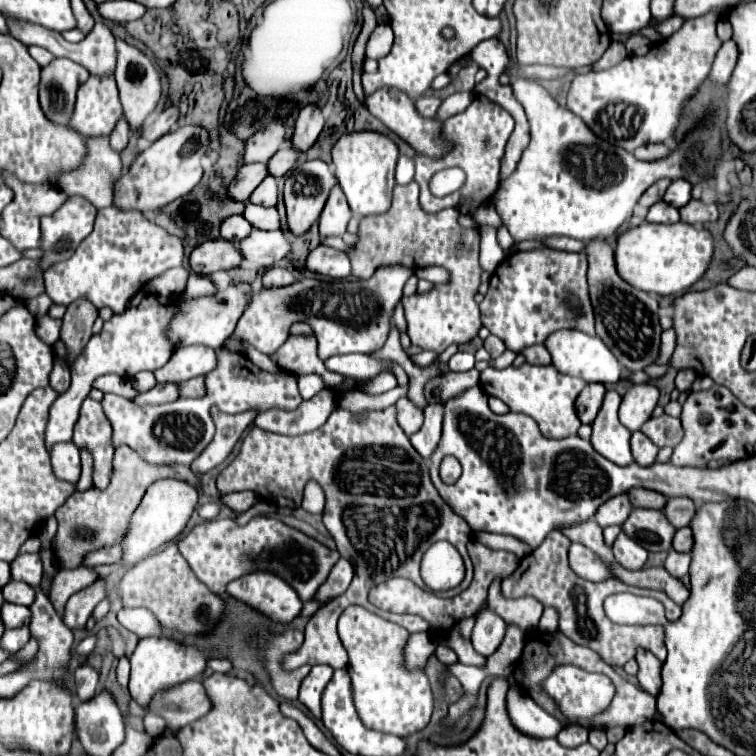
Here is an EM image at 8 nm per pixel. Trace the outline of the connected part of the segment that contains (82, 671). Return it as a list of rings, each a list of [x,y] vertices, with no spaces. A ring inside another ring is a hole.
[[[82,665],[74,671],[74,681],[76,681],[76,695],[80,701],[88,701],[90,697],[96,695],[98,691],[98,671],[92,669],[90,665]]]

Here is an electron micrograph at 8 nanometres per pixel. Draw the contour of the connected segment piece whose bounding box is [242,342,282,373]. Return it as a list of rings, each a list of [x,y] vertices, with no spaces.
[[[243,342],[242,345],[248,355],[248,358],[262,370],[268,371],[270,373],[279,373],[280,371],[282,371],[277,365],[275,365],[271,361],[268,355],[259,352],[247,342]]]

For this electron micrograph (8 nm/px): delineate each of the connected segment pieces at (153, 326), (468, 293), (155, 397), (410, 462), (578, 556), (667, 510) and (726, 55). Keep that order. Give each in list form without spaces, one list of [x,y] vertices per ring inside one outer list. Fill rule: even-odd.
[[[190,273],[186,289],[182,291],[182,295],[178,295],[174,299],[168,299],[162,295],[148,295],[142,299],[142,303],[138,307],[132,307],[120,315],[112,315],[112,319],[106,321],[102,331],[88,341],[82,355],[72,365],[72,385],[66,393],[62,393],[54,401],[54,405],[50,409],[50,421],[46,427],[48,449],[58,441],[72,439],[72,429],[74,429],[74,423],[78,421],[80,405],[86,399],[86,395],[90,393],[96,377],[106,375],[106,373],[114,373],[114,375],[120,375],[124,379],[132,379],[140,371],[156,371],[156,369],[164,367],[174,351],[172,341],[168,341],[168,337],[164,337],[164,329],[168,329],[168,321],[172,321],[172,317],[180,311],[180,305],[186,299],[206,297],[212,293],[216,293],[216,287],[206,275]]]
[[[414,181],[402,187],[396,185],[388,213],[362,217],[356,233],[358,241],[346,253],[352,261],[352,275],[358,279],[372,277],[372,273],[384,265],[404,265],[412,269],[440,265],[450,271],[450,283],[436,285],[436,289],[424,295],[416,293],[412,297],[404,297],[406,329],[412,345],[440,355],[452,343],[460,345],[472,341],[482,327],[480,309],[474,301],[482,275],[478,263],[480,237],[476,229],[462,229],[458,225],[458,211],[452,207],[438,213],[424,213],[418,203],[418,191],[420,189]]]
[[[164,383],[156,385],[146,393],[140,393],[132,401],[136,401],[136,405],[162,405],[162,403],[172,403],[174,399],[178,399],[178,385]]]
[[[394,405],[382,411],[368,411],[368,419],[364,423],[358,423],[354,413],[338,407],[320,429],[298,437],[284,437],[254,427],[246,435],[238,457],[218,475],[218,491],[222,495],[234,491],[254,491],[262,501],[270,501],[276,507],[298,509],[308,479],[316,479],[326,493],[324,525],[334,537],[338,553],[352,561],[354,579],[344,595],[336,597],[328,605],[322,605],[312,615],[312,619],[306,623],[304,645],[284,659],[286,669],[296,669],[302,665],[314,667],[322,663],[330,665],[332,669],[348,667],[346,649],[342,647],[336,633],[338,617],[348,605],[372,609],[372,613],[402,625],[410,633],[428,631],[428,623],[418,615],[382,613],[368,601],[368,591],[390,577],[406,577],[418,587],[428,589],[420,577],[420,559],[422,553],[436,541],[452,543],[466,565],[464,581],[440,595],[454,597],[468,589],[472,581],[472,563],[466,551],[466,543],[472,539],[472,531],[468,523],[458,517],[436,493],[428,475],[426,461],[418,455],[396,421]],[[362,505],[376,507],[380,511],[392,511],[392,527],[396,527],[396,531],[392,533],[390,545],[368,545],[368,535],[364,535],[366,529],[358,529],[356,515],[352,513],[354,507]]]
[[[572,543],[570,547],[570,567],[588,581],[606,581],[608,577],[614,577],[612,569],[608,569],[608,565],[604,565],[596,553],[580,543]]]
[[[670,497],[662,509],[662,513],[668,517],[668,521],[680,529],[690,523],[690,519],[696,513],[696,503],[690,497]]]
[[[730,39],[720,47],[720,51],[714,59],[712,71],[710,71],[710,79],[714,79],[720,85],[728,83],[728,79],[736,67],[736,59],[738,59],[738,49],[736,49],[736,43]]]

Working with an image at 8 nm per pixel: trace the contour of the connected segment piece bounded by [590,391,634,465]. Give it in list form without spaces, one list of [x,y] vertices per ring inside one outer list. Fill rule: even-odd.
[[[608,391],[604,403],[592,423],[592,447],[598,453],[604,453],[616,465],[630,465],[634,457],[630,453],[630,431],[618,419],[620,395],[616,391]]]

